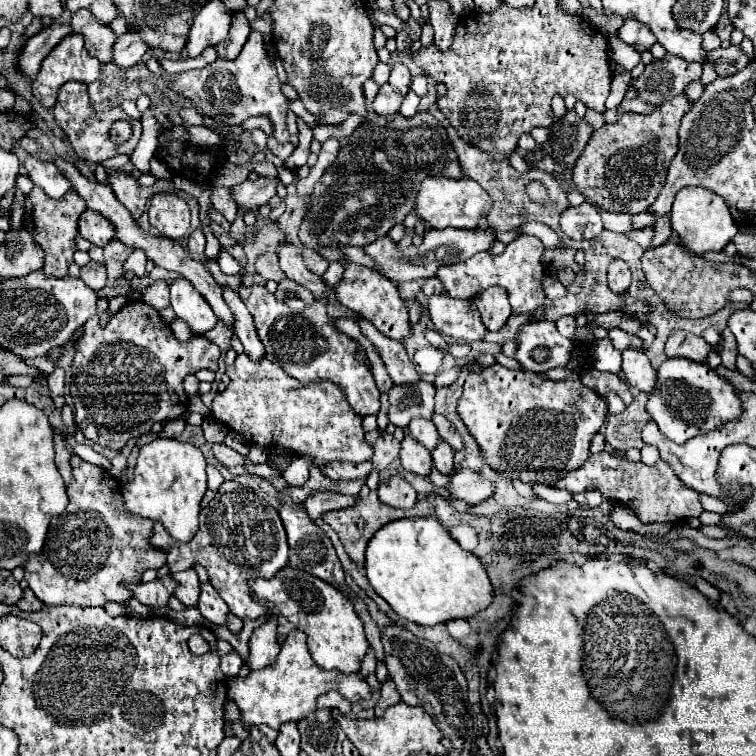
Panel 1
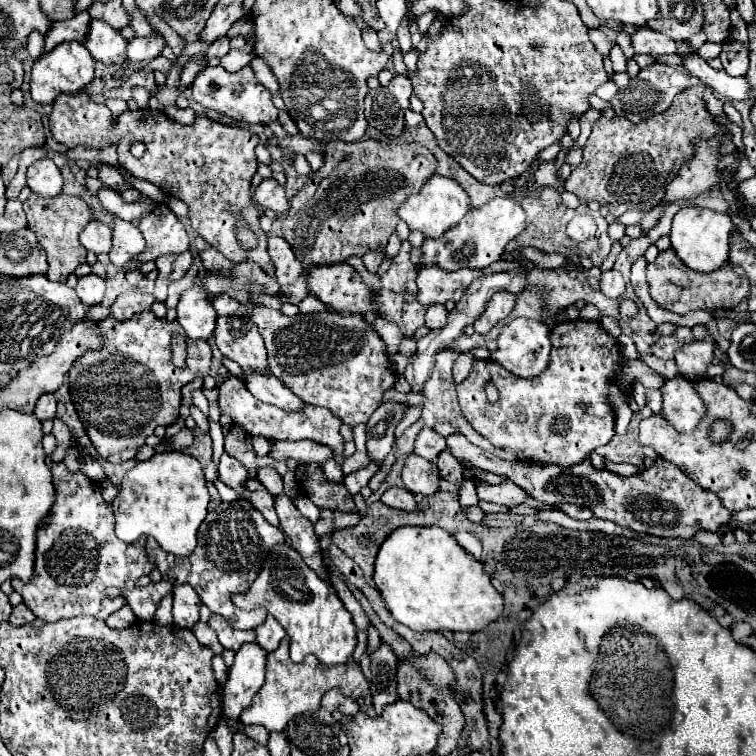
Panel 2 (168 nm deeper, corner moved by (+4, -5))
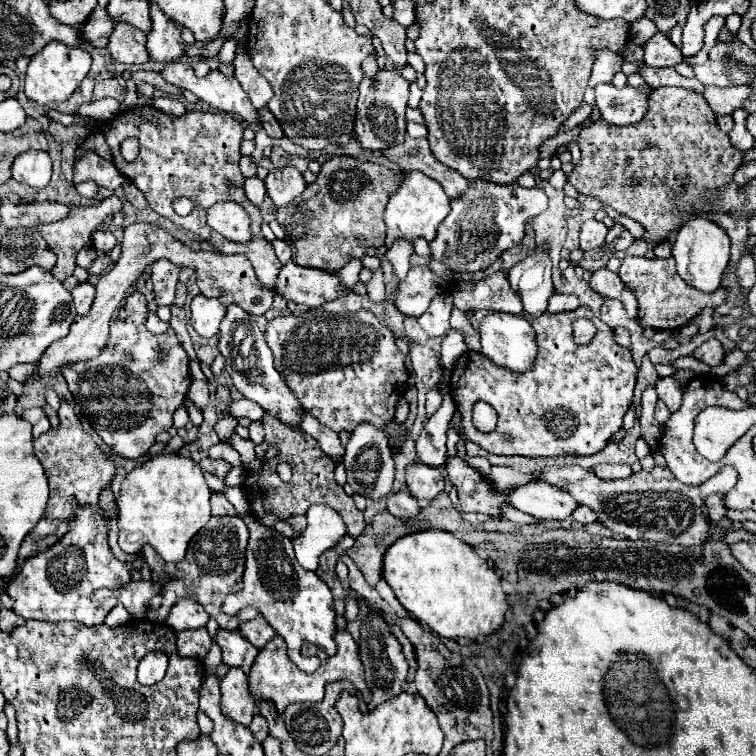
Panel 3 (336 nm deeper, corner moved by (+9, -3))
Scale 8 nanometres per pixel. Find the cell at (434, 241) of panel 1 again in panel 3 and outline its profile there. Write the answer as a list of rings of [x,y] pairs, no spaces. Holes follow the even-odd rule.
[[[481,179],[473,181],[463,195],[451,199],[451,213],[439,225],[437,237],[429,243],[433,259],[445,263],[455,273],[473,273],[487,269],[489,265],[495,263],[495,259],[503,251],[521,243],[529,219],[537,217],[545,209],[547,209],[547,195],[539,187],[523,189],[517,183],[495,185],[495,183],[483,183]]]

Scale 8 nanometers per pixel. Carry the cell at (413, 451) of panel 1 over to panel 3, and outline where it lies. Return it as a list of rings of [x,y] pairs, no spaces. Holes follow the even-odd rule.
[[[411,465],[407,467],[407,489],[421,503],[431,503],[445,489],[443,467]]]

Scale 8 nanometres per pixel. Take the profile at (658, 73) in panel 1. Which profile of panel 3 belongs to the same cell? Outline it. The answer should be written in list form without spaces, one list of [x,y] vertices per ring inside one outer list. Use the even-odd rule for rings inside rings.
[[[601,83],[595,87],[595,101],[603,121],[611,125],[635,125],[647,111],[649,93],[649,87],[641,91],[631,85],[617,89],[611,83]]]

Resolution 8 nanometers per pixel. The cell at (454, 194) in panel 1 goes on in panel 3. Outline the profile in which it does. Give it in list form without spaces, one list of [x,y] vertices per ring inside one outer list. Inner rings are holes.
[[[411,171],[405,175],[403,183],[395,193],[389,195],[389,203],[385,207],[385,225],[387,225],[387,245],[391,245],[395,239],[407,239],[415,241],[417,237],[423,237],[427,241],[433,241],[437,235],[439,223],[449,215],[449,197],[445,195],[443,187],[423,175],[421,171]]]

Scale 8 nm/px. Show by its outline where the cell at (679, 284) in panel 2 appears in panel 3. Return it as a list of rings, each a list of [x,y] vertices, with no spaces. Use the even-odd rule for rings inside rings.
[[[625,257],[619,267],[619,277],[623,279],[625,287],[633,291],[639,303],[637,319],[641,329],[655,329],[655,331],[677,331],[685,327],[695,315],[699,315],[705,307],[719,307],[727,293],[725,289],[717,289],[715,293],[701,293],[689,287],[675,271],[673,259],[645,259],[645,257]]]

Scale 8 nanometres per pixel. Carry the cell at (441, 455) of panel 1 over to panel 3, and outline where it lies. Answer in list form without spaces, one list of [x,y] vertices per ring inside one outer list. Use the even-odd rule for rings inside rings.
[[[449,457],[447,465],[445,465],[445,471],[449,475],[449,481],[459,491],[459,507],[461,507],[461,511],[473,511],[473,513],[499,517],[503,503],[511,505],[511,501],[507,499],[507,495],[511,491],[497,491],[465,459]]]

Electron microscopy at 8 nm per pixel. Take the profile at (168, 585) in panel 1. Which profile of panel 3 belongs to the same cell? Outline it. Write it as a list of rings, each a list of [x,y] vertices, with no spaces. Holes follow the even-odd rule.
[[[129,581],[119,589],[119,603],[129,611],[131,617],[141,617],[147,611],[147,603],[153,597],[151,581]]]

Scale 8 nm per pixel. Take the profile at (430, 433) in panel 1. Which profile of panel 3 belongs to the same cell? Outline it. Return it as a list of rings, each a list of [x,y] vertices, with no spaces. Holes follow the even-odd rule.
[[[447,393],[443,395],[443,407],[439,407],[439,411],[427,421],[417,441],[417,457],[425,465],[431,465],[431,467],[445,465],[447,461],[445,441],[447,441],[447,429],[453,413],[455,413],[455,403],[453,403],[453,397]]]

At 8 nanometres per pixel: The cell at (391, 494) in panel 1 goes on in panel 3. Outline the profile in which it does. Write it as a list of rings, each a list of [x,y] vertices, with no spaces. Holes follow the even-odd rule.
[[[399,491],[399,493],[391,493],[387,497],[387,511],[391,515],[395,515],[397,519],[407,521],[407,519],[413,519],[421,511],[421,507],[409,491]]]

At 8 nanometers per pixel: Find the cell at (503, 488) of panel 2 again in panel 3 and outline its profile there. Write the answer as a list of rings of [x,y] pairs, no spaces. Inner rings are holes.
[[[537,481],[527,483],[511,491],[511,503],[515,509],[539,517],[539,519],[567,519],[579,505],[567,491],[551,487],[551,483]]]

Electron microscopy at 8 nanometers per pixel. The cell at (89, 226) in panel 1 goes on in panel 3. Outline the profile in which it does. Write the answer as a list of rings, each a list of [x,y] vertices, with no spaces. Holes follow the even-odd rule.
[[[101,229],[101,231],[95,231],[95,233],[93,233],[93,247],[95,247],[97,251],[109,253],[115,245],[117,245],[117,239],[115,239],[115,235],[113,235],[111,231]]]

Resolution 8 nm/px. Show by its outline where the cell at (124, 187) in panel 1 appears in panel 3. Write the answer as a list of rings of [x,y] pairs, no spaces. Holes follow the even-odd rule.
[[[85,151],[73,167],[73,183],[95,181],[105,189],[115,190],[123,185],[125,177],[115,169],[113,161],[99,157],[95,151]]]

